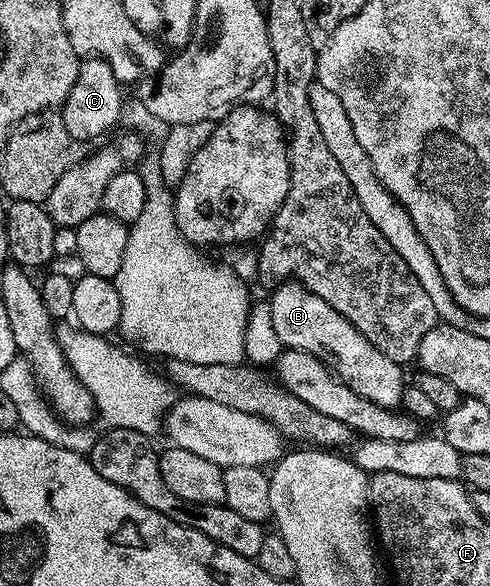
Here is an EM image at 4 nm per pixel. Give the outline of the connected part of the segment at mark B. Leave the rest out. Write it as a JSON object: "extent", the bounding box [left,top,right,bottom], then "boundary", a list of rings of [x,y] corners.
{"extent":[268,280,404,408],"boundary":[[[286,280],[275,285],[274,288],[274,295],[269,295],[268,301],[272,308],[272,321],[285,349],[308,352],[316,356],[346,382],[348,388],[352,388],[352,392],[364,396],[364,400],[372,400],[372,404],[391,408],[401,407],[404,379],[402,379],[403,367],[400,363],[396,360],[388,360],[388,356],[384,356],[384,352],[380,352],[380,348],[376,348],[376,344],[368,340],[368,336],[361,334],[351,322],[344,320],[344,316],[340,316],[340,312],[336,312],[336,308],[332,308],[332,304],[320,300],[320,296],[313,294],[302,283]]]}

